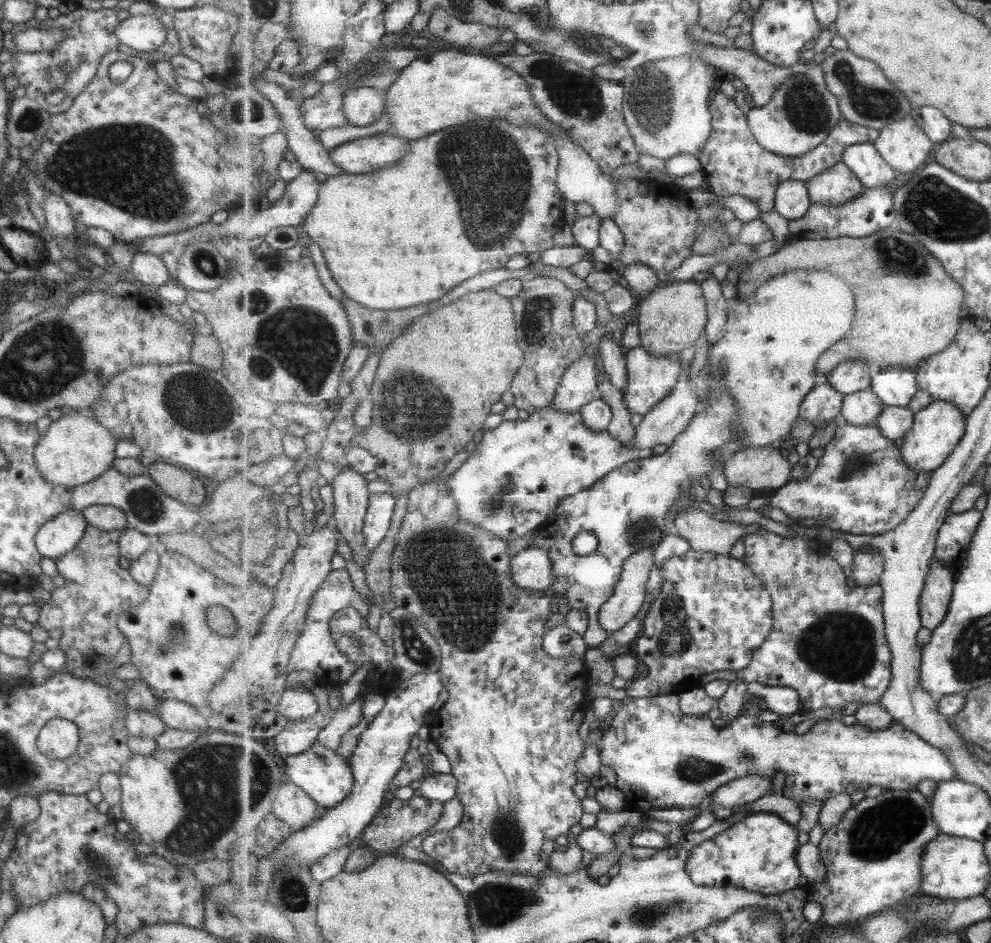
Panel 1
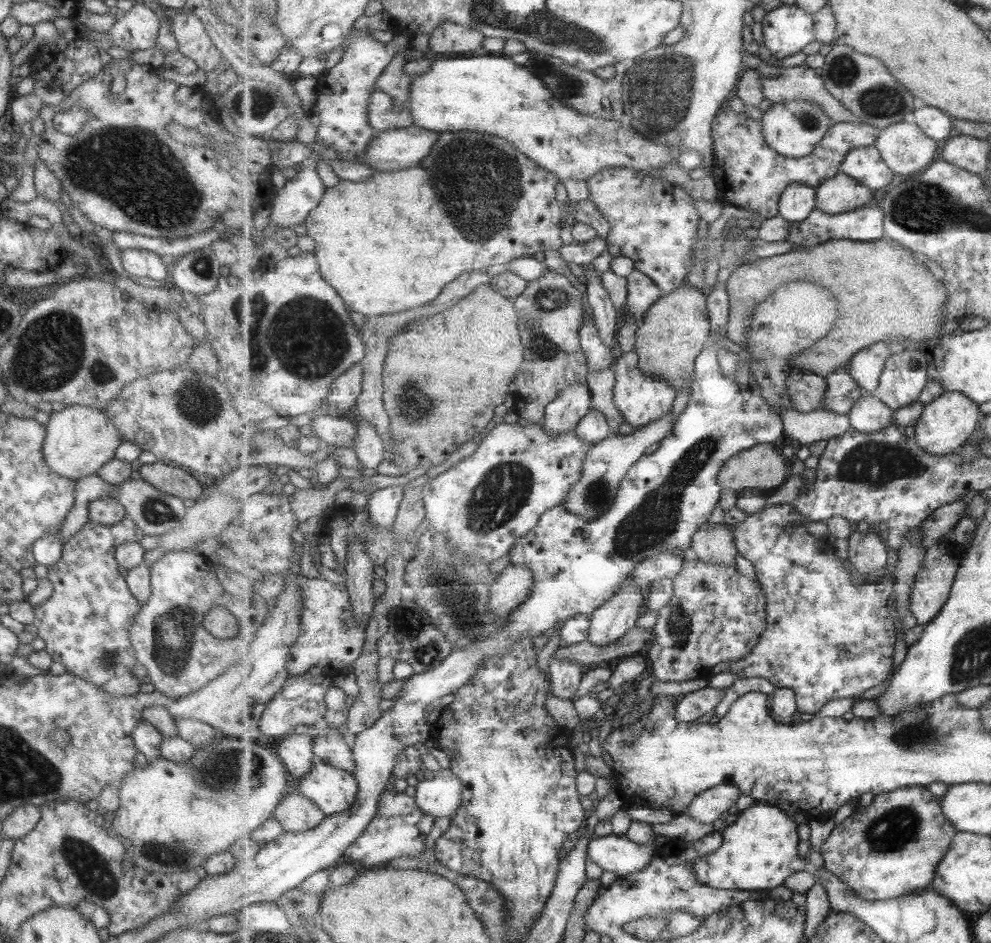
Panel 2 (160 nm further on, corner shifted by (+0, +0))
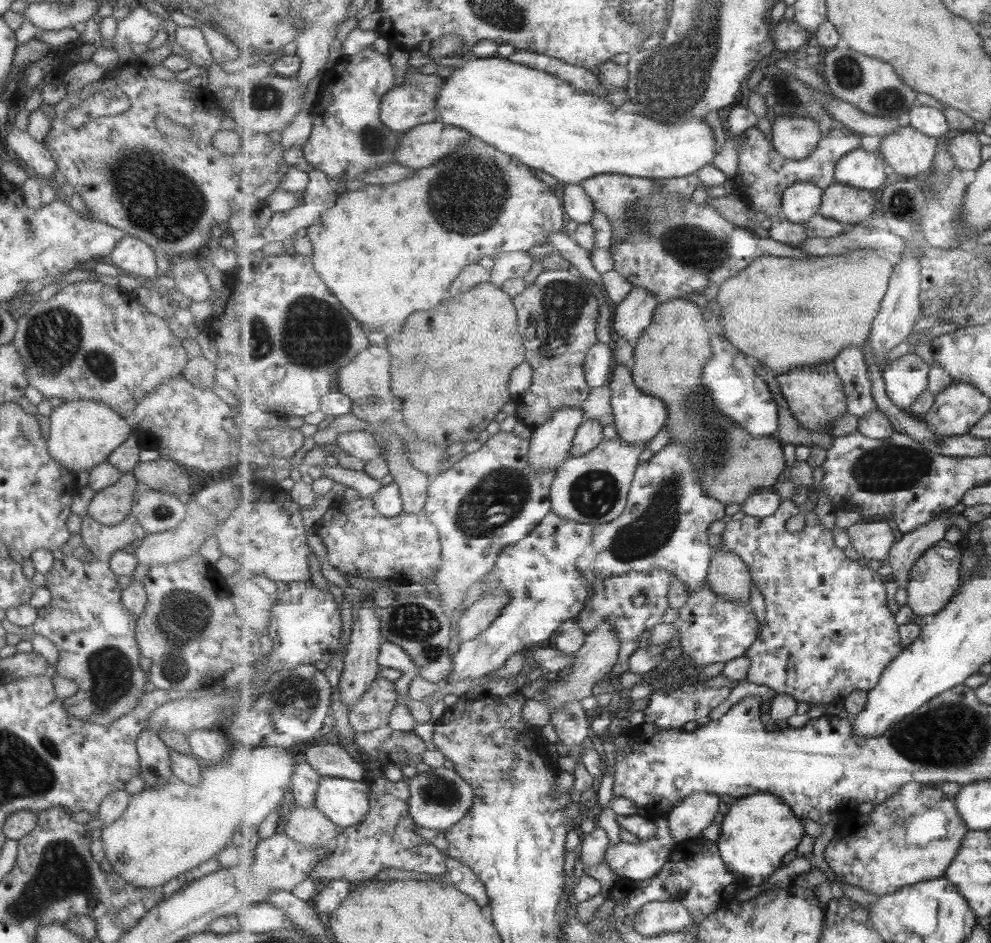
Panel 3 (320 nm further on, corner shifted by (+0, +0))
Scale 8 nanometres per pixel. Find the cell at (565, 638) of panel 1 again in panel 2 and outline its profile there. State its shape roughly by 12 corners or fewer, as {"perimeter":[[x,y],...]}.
{"perimeter":[[551,657],[549,676],[556,702],[575,701],[583,664]]}

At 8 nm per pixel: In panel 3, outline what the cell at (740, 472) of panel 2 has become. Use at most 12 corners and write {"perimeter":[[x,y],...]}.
{"perimeter":[[704,304],[657,307],[634,382],[669,408],[704,494],[741,507],[787,468],[777,438],[705,404]]}

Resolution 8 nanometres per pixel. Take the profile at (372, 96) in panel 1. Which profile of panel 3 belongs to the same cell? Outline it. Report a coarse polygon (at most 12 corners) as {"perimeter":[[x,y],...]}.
{"perimeter":[[410,69],[383,99],[396,133],[438,120],[445,78]]}

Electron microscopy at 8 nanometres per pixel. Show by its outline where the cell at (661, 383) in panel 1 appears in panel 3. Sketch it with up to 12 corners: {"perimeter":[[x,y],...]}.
{"perimeter":[[618,365],[610,382],[614,426],[633,447],[664,430],[669,408]]}

